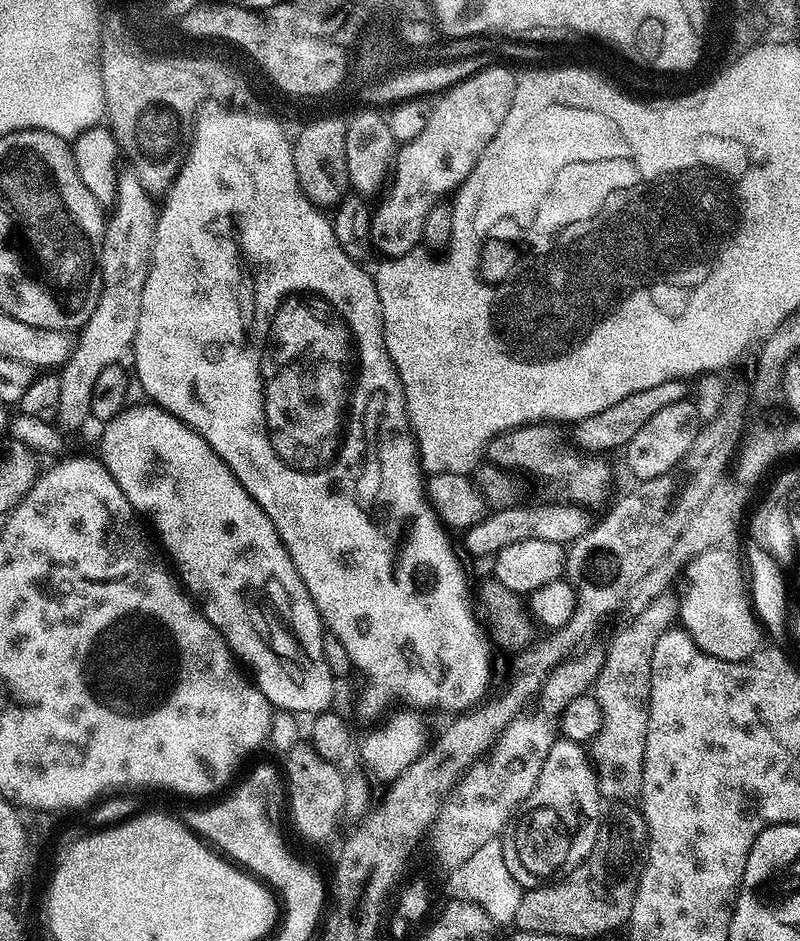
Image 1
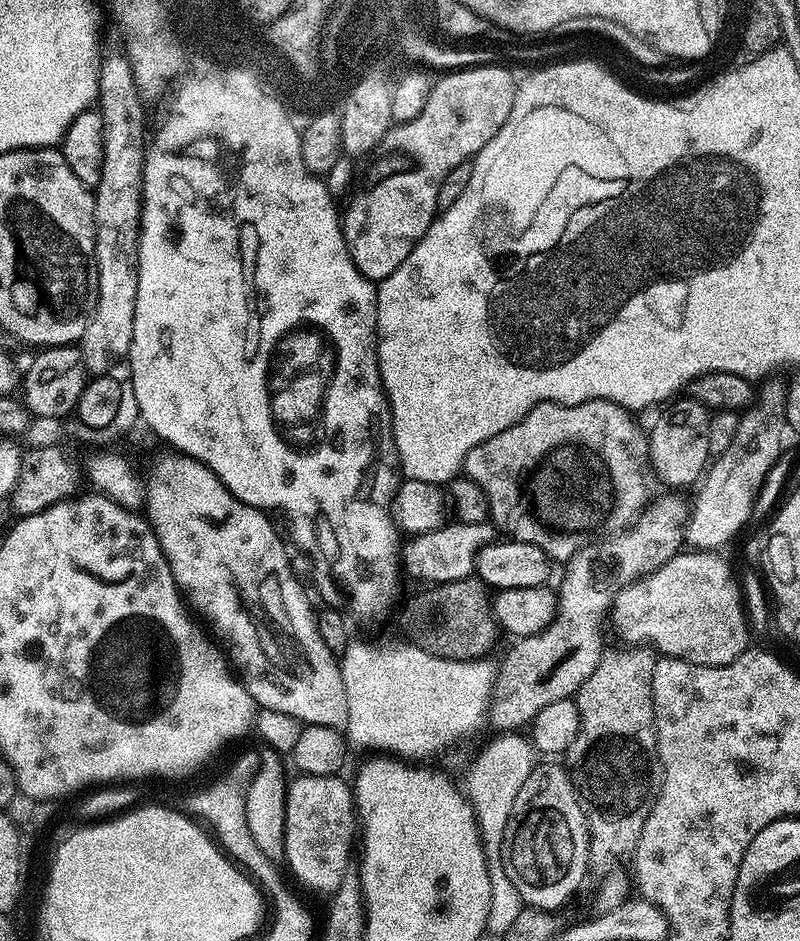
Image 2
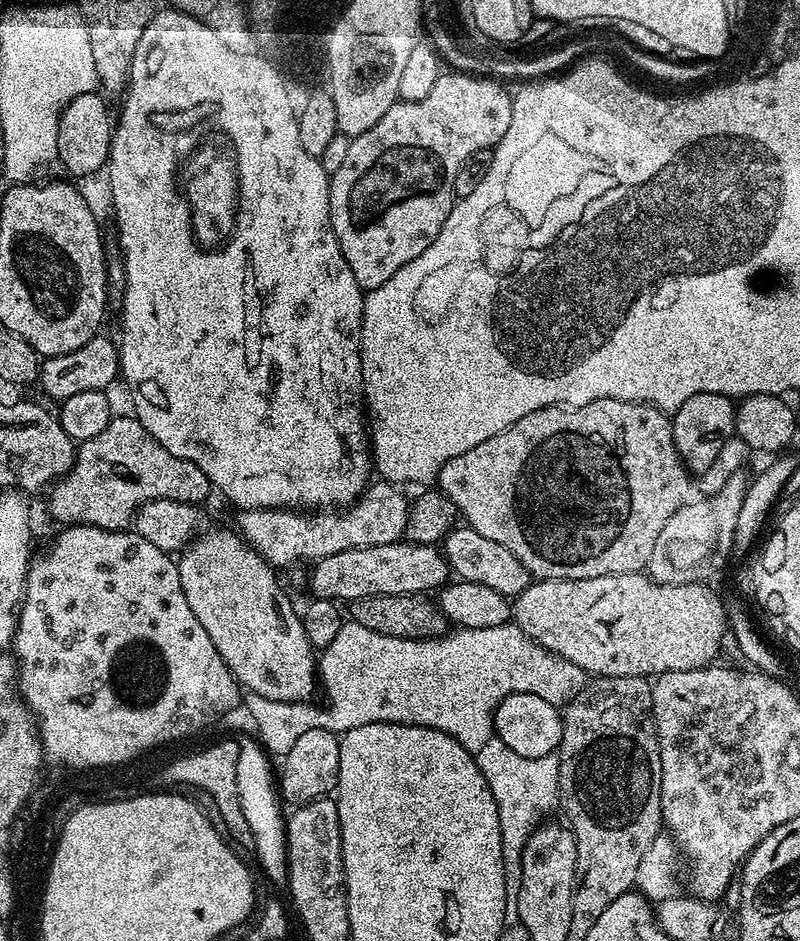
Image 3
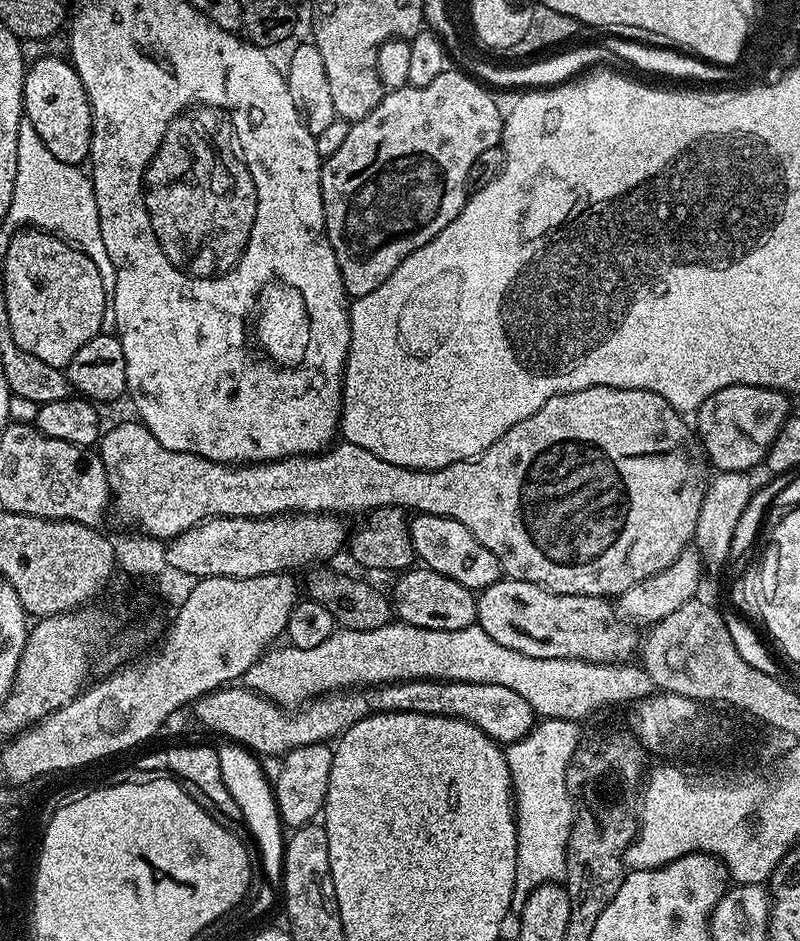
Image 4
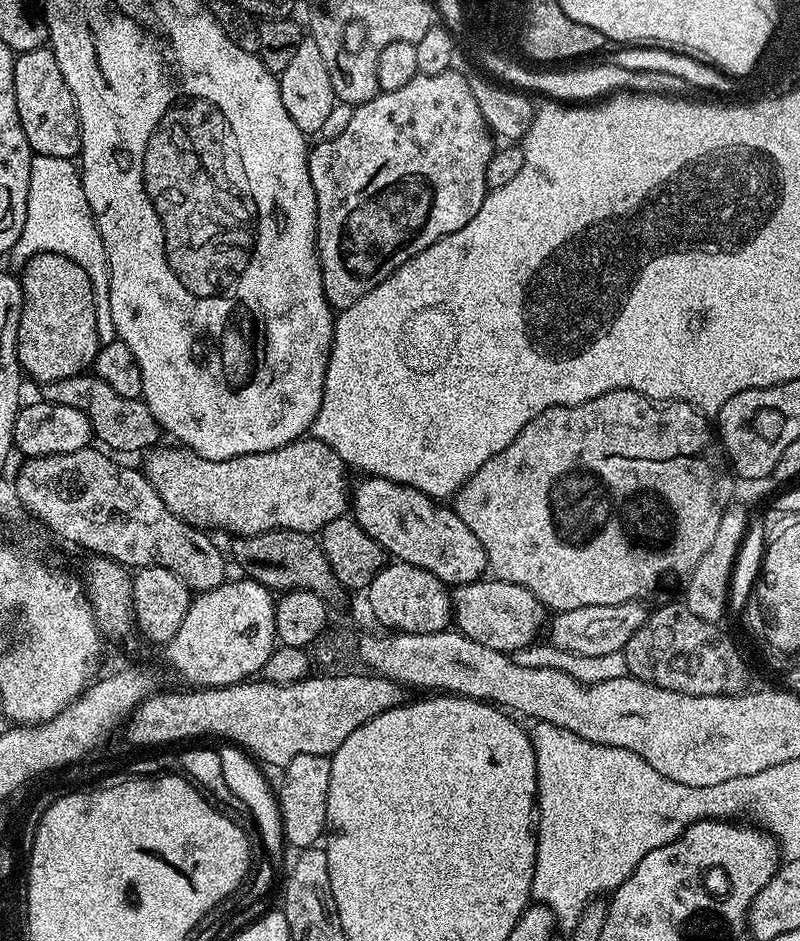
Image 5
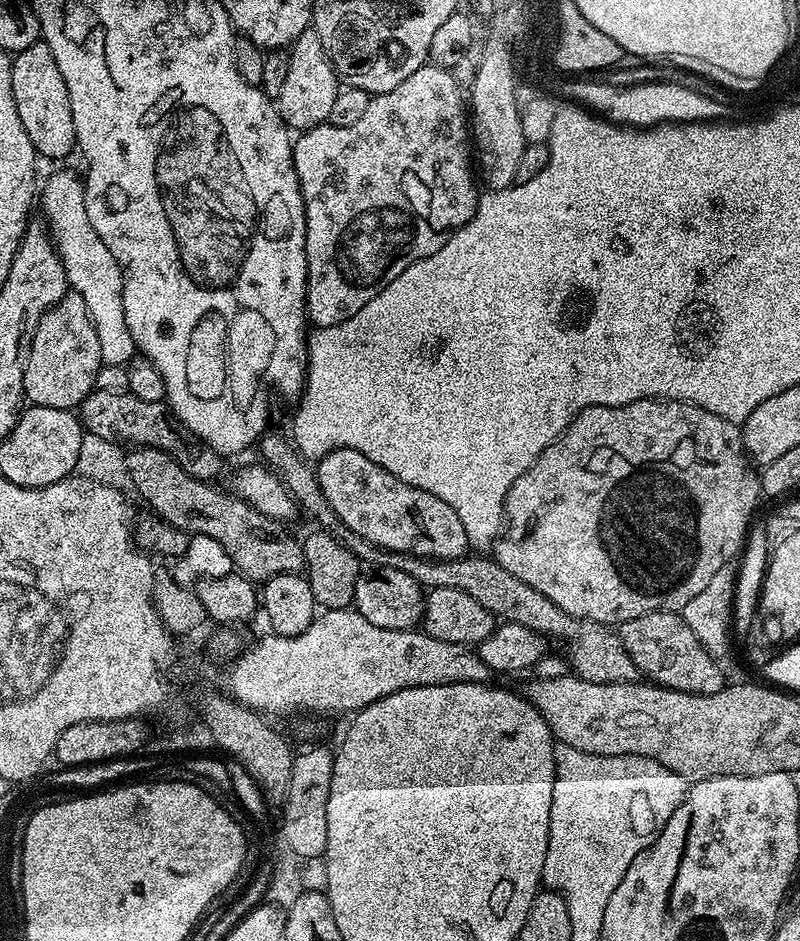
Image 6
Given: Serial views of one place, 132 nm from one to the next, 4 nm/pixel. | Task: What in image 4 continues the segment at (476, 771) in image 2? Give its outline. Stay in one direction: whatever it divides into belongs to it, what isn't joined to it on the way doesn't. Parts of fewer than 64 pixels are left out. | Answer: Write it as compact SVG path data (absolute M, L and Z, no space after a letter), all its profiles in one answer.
M541 719L530 730L530 734L504 748L504 757L510 766L518 834L513 909L523 908L526 898L538 886L565 879L568 870L568 843L576 818L572 795L566 786L566 772L577 748L582 744L580 728L581 725L574 720Z

